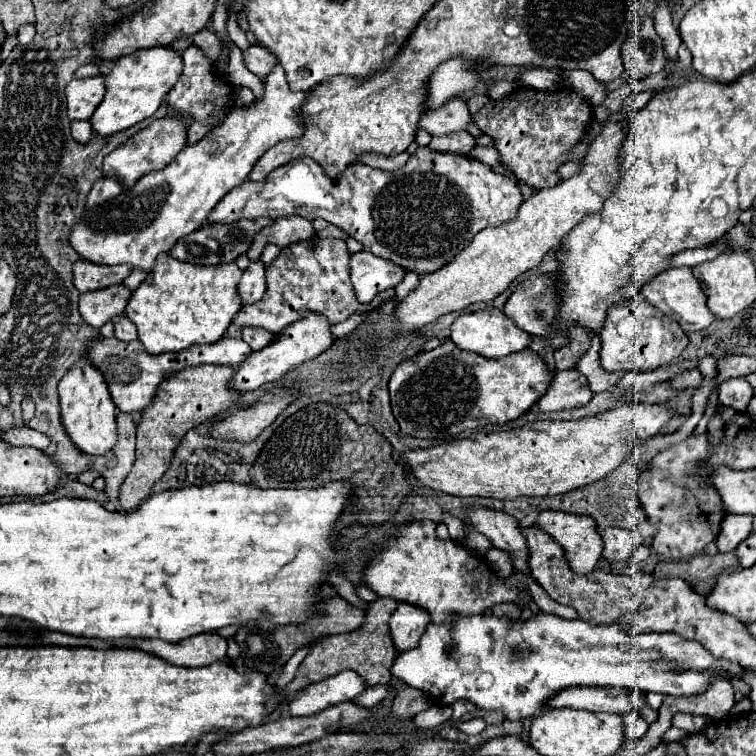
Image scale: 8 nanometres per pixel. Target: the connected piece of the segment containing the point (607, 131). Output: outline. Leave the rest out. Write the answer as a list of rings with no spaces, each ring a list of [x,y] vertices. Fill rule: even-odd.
[[[602,121],[602,131],[588,143],[586,155],[578,161],[580,171],[554,187],[536,191],[518,209],[512,221],[504,221],[498,227],[486,227],[476,233],[472,243],[456,255],[448,265],[436,273],[420,277],[418,287],[398,305],[396,315],[402,319],[400,331],[414,331],[440,315],[464,309],[478,301],[492,301],[504,293],[514,279],[522,273],[538,267],[544,255],[562,245],[562,239],[584,219],[586,213],[598,213],[606,197],[616,189],[620,179],[620,161],[626,133],[618,121]]]

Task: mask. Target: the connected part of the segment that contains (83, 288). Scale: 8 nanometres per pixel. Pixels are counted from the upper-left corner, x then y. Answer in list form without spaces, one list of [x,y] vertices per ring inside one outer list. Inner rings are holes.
[[[78,259],[74,263],[74,285],[80,293],[106,289],[110,285],[118,285],[130,273],[128,265],[98,265],[86,259]]]

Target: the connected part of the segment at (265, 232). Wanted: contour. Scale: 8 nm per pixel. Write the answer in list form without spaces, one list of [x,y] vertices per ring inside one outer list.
[[[288,217],[288,219],[278,219],[272,227],[262,227],[256,235],[252,245],[248,247],[248,259],[258,259],[261,257],[262,249],[266,243],[274,243],[278,247],[288,247],[292,243],[312,239],[316,235],[314,227],[310,221],[304,221],[302,217]]]

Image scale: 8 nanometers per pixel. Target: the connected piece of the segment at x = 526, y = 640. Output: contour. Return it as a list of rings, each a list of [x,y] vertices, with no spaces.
[[[538,613],[538,615],[532,615],[530,619],[522,621],[512,621],[510,617],[496,617],[496,615],[464,615],[464,617],[456,617],[452,621],[446,621],[442,625],[436,625],[436,623],[430,623],[424,631],[424,635],[420,637],[420,643],[418,647],[410,649],[410,651],[402,651],[396,655],[394,659],[394,665],[390,667],[390,673],[398,679],[402,679],[406,685],[414,687],[414,689],[422,689],[426,693],[430,693],[434,699],[438,699],[438,703],[442,705],[450,705],[458,699],[468,699],[472,703],[476,703],[480,709],[486,709],[486,711],[502,711],[506,719],[526,719],[526,717],[532,717],[536,711],[542,711],[544,707],[548,707],[548,701],[558,695],[560,691],[564,689],[570,689],[570,687],[630,687],[630,689],[636,689],[636,691],[644,691],[644,693],[662,693],[662,695],[696,695],[696,693],[702,693],[710,681],[710,677],[714,675],[724,675],[724,677],[740,677],[742,675],[742,667],[738,663],[730,663],[730,661],[720,661],[720,659],[714,659],[698,641],[688,641],[676,633],[644,633],[644,635],[632,635],[628,633],[622,625],[614,625],[614,623],[606,623],[606,625],[590,625],[582,619],[562,619],[562,617],[556,617],[552,613]]]

